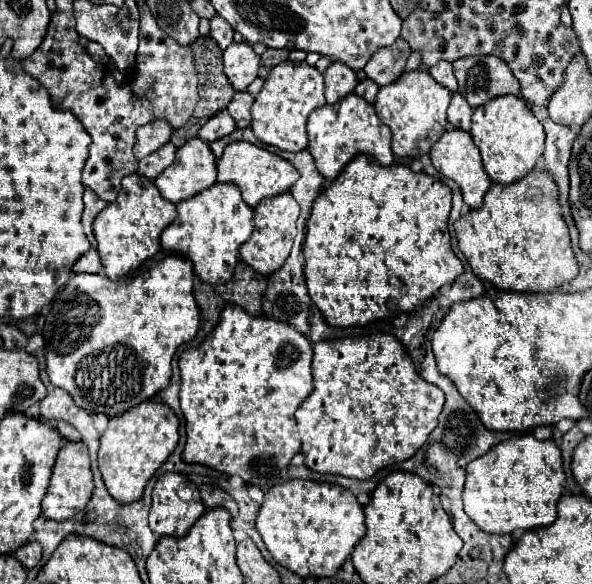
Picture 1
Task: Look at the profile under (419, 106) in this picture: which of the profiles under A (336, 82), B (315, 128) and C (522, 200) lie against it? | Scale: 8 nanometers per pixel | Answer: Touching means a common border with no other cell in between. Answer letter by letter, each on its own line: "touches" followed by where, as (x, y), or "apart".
A: apart
B: touches (387, 126)
C: apart

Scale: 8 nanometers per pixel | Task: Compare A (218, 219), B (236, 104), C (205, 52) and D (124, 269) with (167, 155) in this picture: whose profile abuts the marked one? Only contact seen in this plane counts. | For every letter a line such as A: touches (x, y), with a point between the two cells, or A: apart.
A: apart
B: apart
C: touches (173, 144)
D: touches (145, 176)

